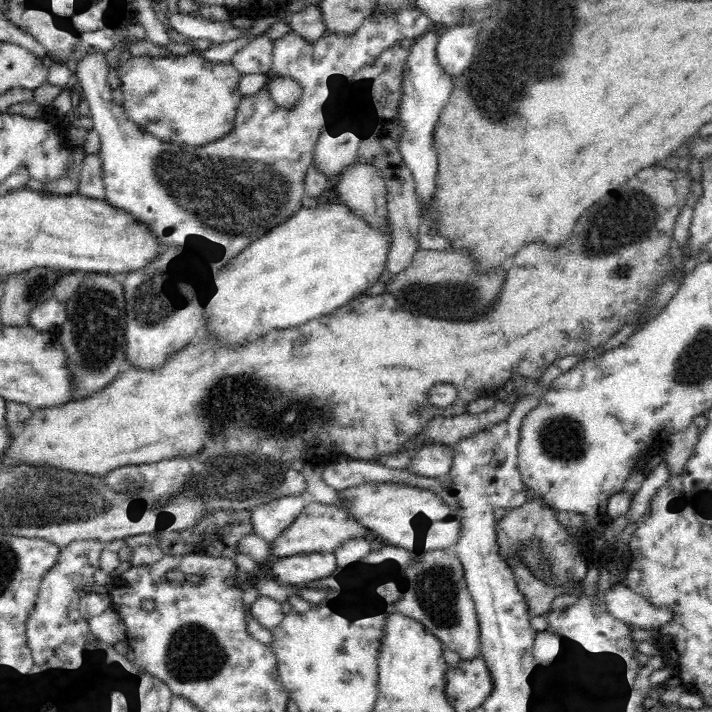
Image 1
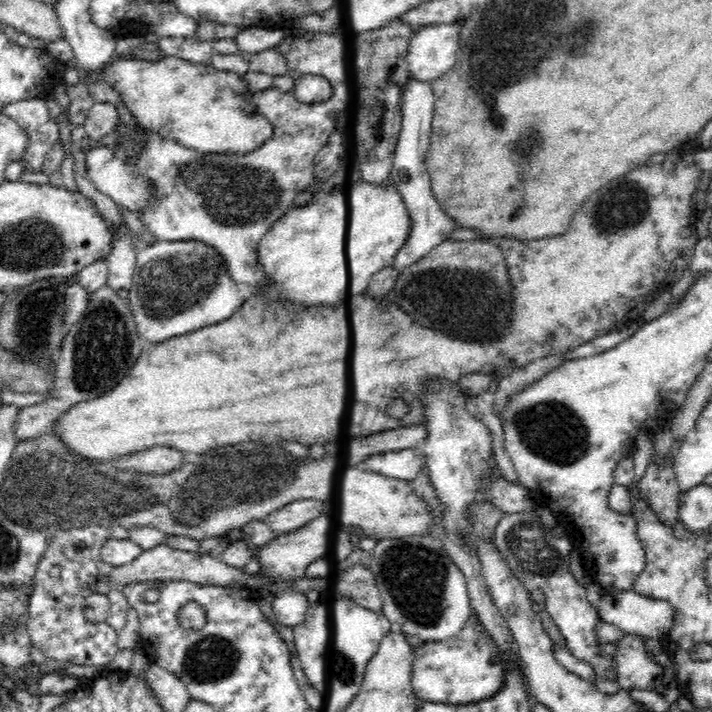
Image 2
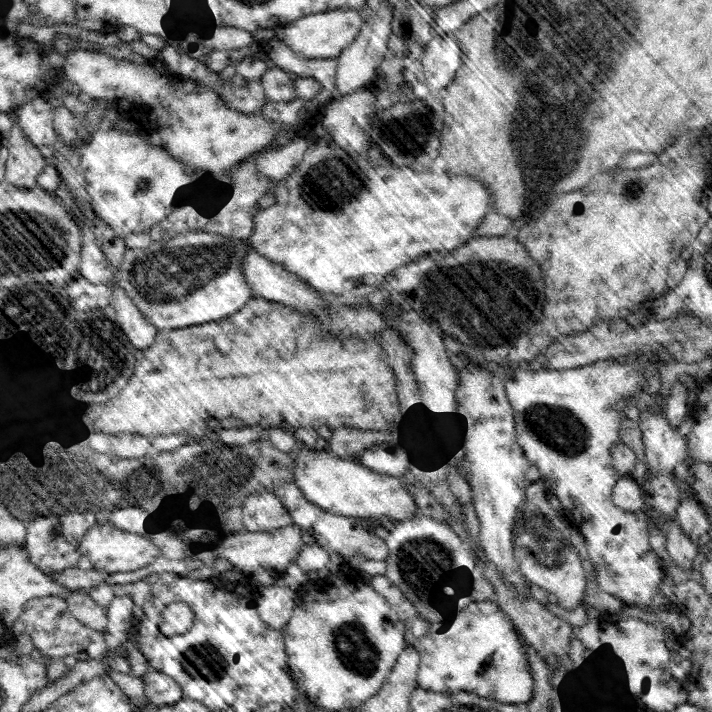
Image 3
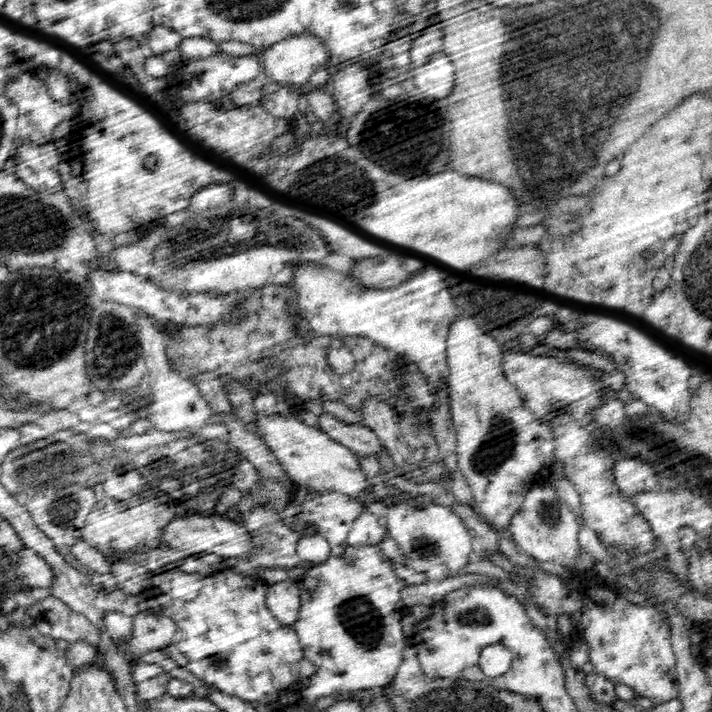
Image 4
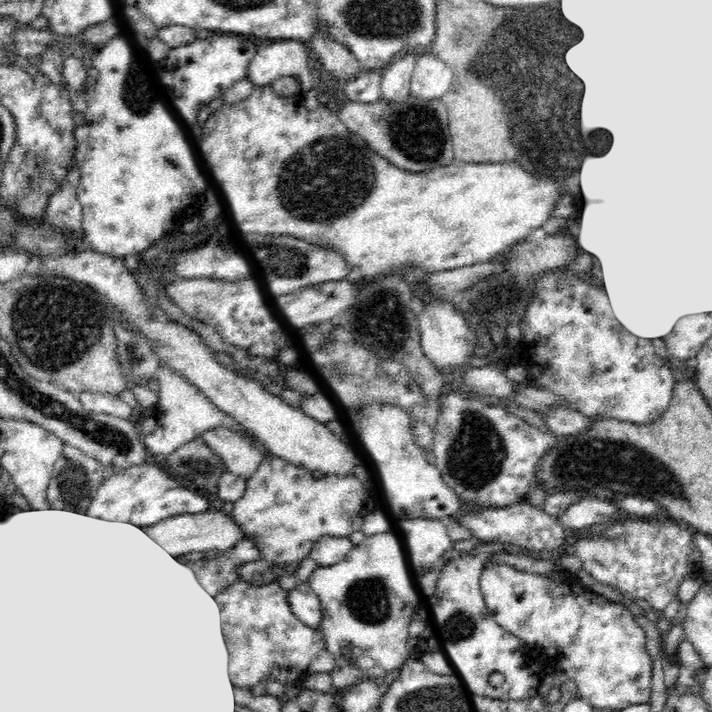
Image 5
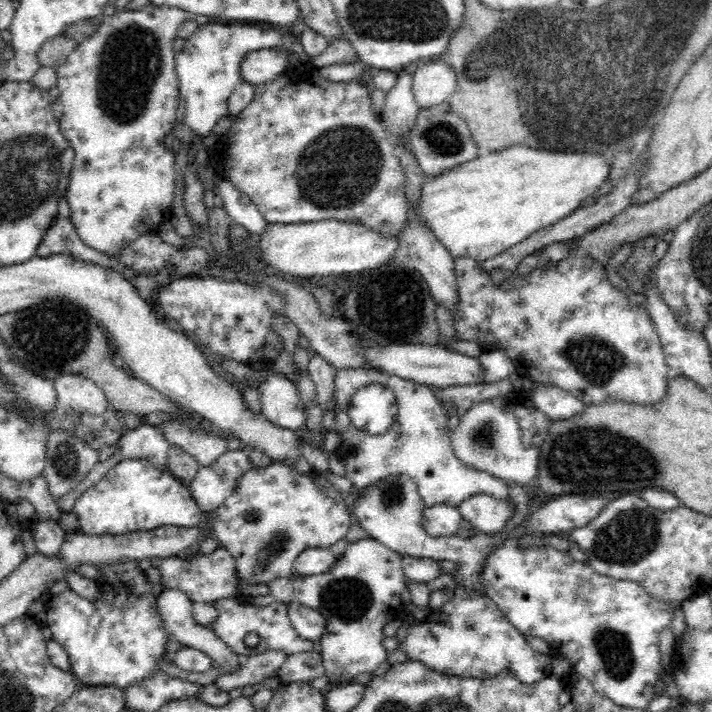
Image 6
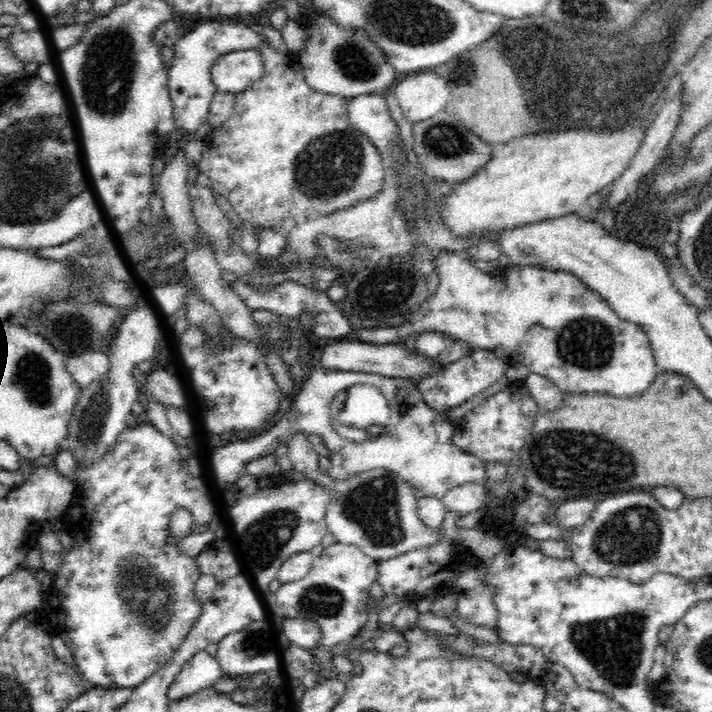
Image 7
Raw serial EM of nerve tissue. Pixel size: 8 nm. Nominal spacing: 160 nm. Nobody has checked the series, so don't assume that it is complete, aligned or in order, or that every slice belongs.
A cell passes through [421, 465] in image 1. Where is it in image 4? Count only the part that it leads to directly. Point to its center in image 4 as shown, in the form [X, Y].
[362, 441]

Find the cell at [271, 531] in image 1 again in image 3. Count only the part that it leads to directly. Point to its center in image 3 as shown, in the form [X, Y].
[263, 513]

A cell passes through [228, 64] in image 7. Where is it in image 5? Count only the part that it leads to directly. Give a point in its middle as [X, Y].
[290, 58]

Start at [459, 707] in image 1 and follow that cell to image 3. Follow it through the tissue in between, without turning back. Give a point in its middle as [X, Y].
[477, 652]

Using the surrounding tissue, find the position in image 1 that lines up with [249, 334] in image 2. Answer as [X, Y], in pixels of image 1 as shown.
[239, 334]

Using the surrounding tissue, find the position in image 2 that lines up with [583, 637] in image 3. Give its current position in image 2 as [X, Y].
[576, 637]

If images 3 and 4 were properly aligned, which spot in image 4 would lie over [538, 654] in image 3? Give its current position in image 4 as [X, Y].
[542, 645]

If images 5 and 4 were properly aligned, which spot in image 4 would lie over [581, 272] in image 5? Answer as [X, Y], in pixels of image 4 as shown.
[580, 285]

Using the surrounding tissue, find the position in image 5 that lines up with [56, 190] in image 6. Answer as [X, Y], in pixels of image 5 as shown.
[73, 182]

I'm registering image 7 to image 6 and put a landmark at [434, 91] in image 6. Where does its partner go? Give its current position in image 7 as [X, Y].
[428, 93]

